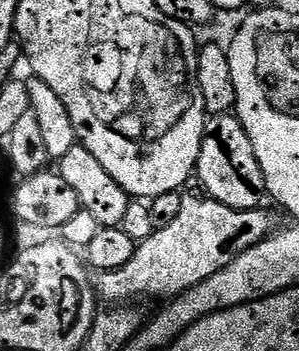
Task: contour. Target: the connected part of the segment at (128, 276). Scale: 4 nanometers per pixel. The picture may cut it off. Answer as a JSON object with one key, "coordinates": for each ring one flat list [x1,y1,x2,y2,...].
{"coordinates":[[205,191,198,193,182,193,180,203,180,215,176,215,173,223,168,227,155,229,154,233,143,241,137,242,132,259,124,263,124,267,116,267,116,271,98,273,96,277,96,293,106,303,134,303,137,297,166,297,162,299,173,299,188,292,196,283,204,283,216,271,228,267,244,251,256,247,265,237,275,232,274,217,266,210,266,207,259,207,250,210,234,210,225,206,215,198,209,196]]}

